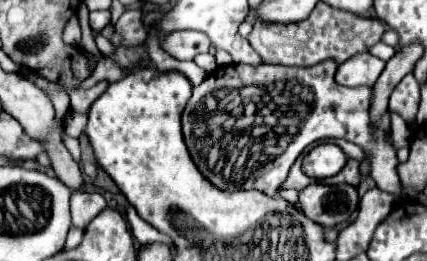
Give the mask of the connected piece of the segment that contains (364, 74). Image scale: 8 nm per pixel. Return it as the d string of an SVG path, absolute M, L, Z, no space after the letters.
M357 54L345 60L335 74L335 82L355 88L355 86L373 86L381 76L385 62L375 58L373 54Z

